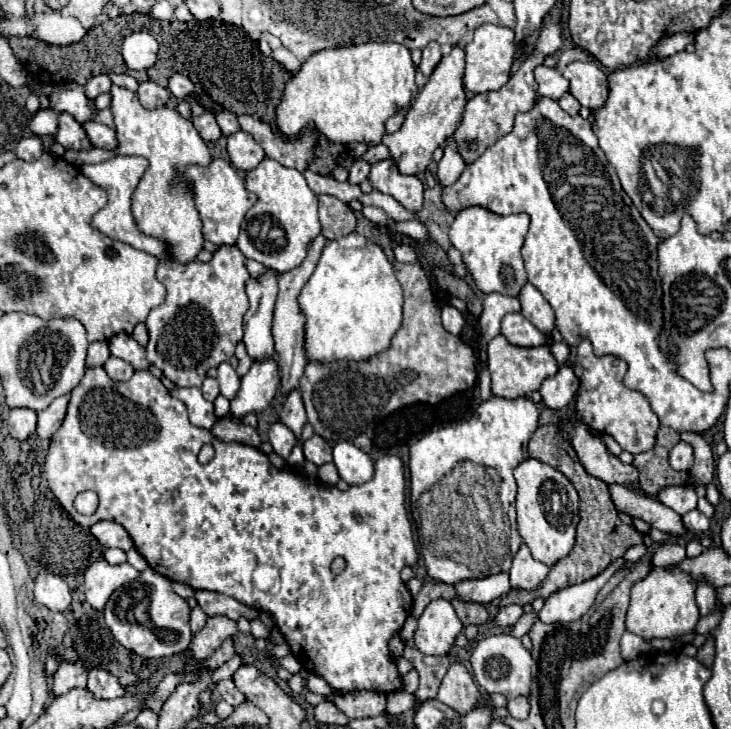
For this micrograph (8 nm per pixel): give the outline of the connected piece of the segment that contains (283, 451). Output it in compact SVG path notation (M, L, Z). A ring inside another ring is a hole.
M276 422L270 428L270 444L272 444L274 452L286 460L296 444L296 436L292 434L290 428L284 428L284 424Z

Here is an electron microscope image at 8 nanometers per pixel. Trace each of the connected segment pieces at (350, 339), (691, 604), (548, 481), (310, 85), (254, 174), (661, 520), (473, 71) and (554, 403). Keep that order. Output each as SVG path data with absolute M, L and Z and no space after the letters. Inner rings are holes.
M352 232L340 240L330 240L322 250L314 274L298 296L298 306L306 318L304 324L304 348L306 358L320 364L332 364L336 360L368 360L390 348L394 334L402 326L402 286L394 276L392 264L384 250L372 240Z
M652 568L644 580L634 584L630 606L626 612L626 630L642 636L644 640L652 638L674 638L696 628L700 614L694 600L696 586L690 582L690 576L678 568Z
M526 458L516 470L514 478L518 482L516 510L518 510L518 532L528 544L532 556L548 566L562 560L574 546L576 526L580 520L578 492L572 482L552 466L536 458Z
M364 42L356 46L318 50L308 56L300 70L286 82L280 104L276 106L276 126L288 138L296 138L304 128L316 128L316 132L326 136L330 142L340 142L346 146L364 142L368 146L376 146L386 134L384 122L414 100L418 92L414 74L416 70L410 50L398 42Z
M264 158L246 174L246 188L258 196L258 202L246 212L236 246L246 258L262 262L280 274L302 264L312 240L320 234L318 196L308 188L302 172Z
M608 484L608 492L610 492L610 498L618 512L628 514L630 518L640 518L662 532L670 532L676 536L686 534L682 516L676 514L674 510L666 508L658 500L644 496L644 494L636 494L634 490L630 490L622 484Z
M482 24L476 28L472 42L464 46L466 52L466 66L464 66L464 86L472 94L484 94L492 90L500 90L508 78L510 78L510 68L514 62L516 46L514 46L514 32L506 26L498 24Z
M560 366L558 374L548 378L542 388L542 402L552 408L552 410L562 410L570 404L570 400L574 398L578 390L578 378L574 376L574 370L568 366Z

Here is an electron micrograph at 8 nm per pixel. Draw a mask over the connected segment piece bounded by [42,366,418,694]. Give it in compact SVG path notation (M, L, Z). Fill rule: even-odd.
M94 366L94 368L86 368L84 378L80 380L80 384L70 392L70 400L68 400L68 412L66 418L60 426L60 430L50 438L50 448L44 460L44 468L42 468L44 478L48 480L48 486L52 490L52 494L60 500L60 504L68 510L68 514L80 524L90 528L92 524L100 522L100 520L116 520L118 524L122 524L126 528L126 532L130 534L130 538L134 540L136 550L146 558L148 566L152 570L156 570L158 574L174 580L174 582L182 582L188 584L194 590L212 590L212 592L220 592L226 596L232 596L234 600L242 602L244 606L250 608L258 608L258 610L266 610L276 618L276 626L284 632L284 638L290 644L290 650L294 654L294 658L310 672L320 674L326 678L326 682L336 690L336 692L354 692L354 690L376 690L376 692L394 692L402 688L402 680L400 674L396 670L394 658L388 650L388 640L392 636L398 634L398 630L402 628L404 620L410 616L412 612L412 596L406 588L406 584L400 580L400 570L404 566L414 566L418 562L418 548L414 544L414 536L412 536L412 524L408 520L408 512L404 506L404 464L398 456L394 454L386 454L382 458L376 460L376 470L372 480L368 480L366 484L360 486L352 486L346 492L338 490L336 486L326 488L324 484L320 484L320 480L308 480L306 476L300 476L300 472L296 470L278 470L270 464L270 460L266 460L266 454L254 446L244 446L244 444L236 444L236 442L220 442L216 440L210 430L202 430L196 428L194 424L190 424L188 420L188 412L184 408L184 404L172 396L168 396L168 388L156 378L152 376L148 370L136 370L132 374L130 380L126 382L114 382L106 370L102 366ZM204 444L212 444L216 454L210 462L200 464L198 462L198 452ZM86 490L94 490L100 498L98 508L94 514L80 514L74 508L74 498L80 492ZM342 556L346 560L346 568L334 576L330 570L330 564L334 558ZM260 564L268 564L278 568L280 572L280 590L276 594L268 594L262 592L254 586L252 582L252 572L260 566Z

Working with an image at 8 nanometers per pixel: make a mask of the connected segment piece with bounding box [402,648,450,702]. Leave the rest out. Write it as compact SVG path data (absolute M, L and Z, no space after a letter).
M404 648L402 656L414 666L414 670L420 676L420 688L416 690L414 696L420 702L434 698L446 670L448 670L450 658L448 656L424 656L422 652L416 652L416 648Z

